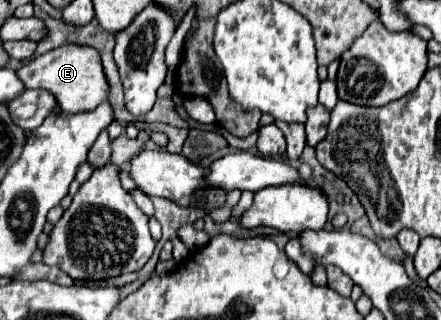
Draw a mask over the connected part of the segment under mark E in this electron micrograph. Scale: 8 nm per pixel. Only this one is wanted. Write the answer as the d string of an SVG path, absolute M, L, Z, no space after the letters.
M66 44L64 48L56 48L30 60L20 70L16 70L16 74L26 90L40 88L50 92L58 106L68 114L92 110L108 98L108 82L102 72L100 56L94 48L76 48L76 44Z

